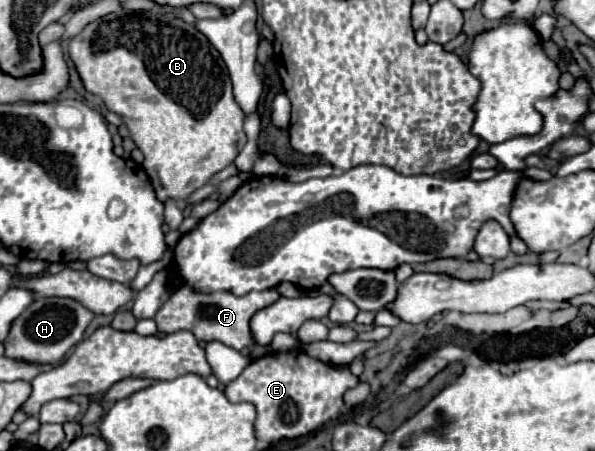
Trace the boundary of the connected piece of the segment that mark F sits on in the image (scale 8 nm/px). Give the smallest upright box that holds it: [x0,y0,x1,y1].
[154,285,278,351]

